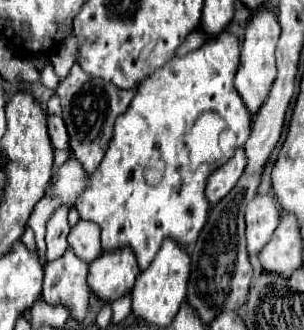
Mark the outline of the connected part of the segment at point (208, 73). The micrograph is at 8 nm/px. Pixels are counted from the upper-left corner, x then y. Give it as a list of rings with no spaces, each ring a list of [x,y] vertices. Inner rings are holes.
[[[224,32],[218,38],[204,42],[204,46],[200,46],[200,50],[196,50],[194,54],[174,58],[172,62],[158,68],[154,74],[150,74],[140,82],[132,106],[116,120],[114,136],[100,166],[88,178],[86,190],[76,200],[76,208],[82,220],[100,226],[102,252],[114,252],[124,246],[130,246],[136,254],[140,270],[146,270],[166,238],[172,238],[184,248],[190,248],[190,244],[196,242],[200,230],[204,228],[204,222],[208,220],[210,210],[210,204],[204,196],[206,178],[212,174],[216,164],[202,164],[198,166],[198,170],[190,170],[184,138],[204,110],[216,110],[228,124],[228,130],[222,132],[220,136],[220,148],[226,150],[228,156],[232,156],[236,148],[244,146],[244,142],[250,136],[252,120],[234,88],[238,58],[240,58],[238,38],[230,32]]]

